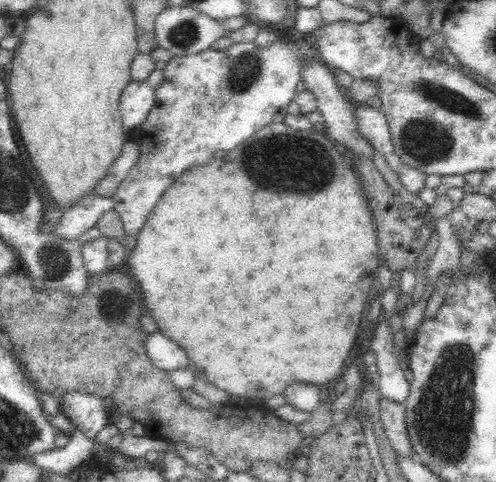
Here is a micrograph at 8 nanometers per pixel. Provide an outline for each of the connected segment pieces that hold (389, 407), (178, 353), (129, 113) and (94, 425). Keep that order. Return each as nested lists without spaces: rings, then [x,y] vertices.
[[[384,396],[380,398],[380,419],[384,425],[385,436],[393,450],[404,458],[414,458],[416,452],[406,430],[405,403],[398,404]]]
[[[162,334],[148,336],[145,348],[154,367],[159,370],[168,372],[176,369],[194,368],[186,350]]]
[[[131,80],[122,90],[119,98],[119,112],[123,120],[123,128],[140,126],[150,114],[155,104],[155,88],[144,80]]]
[[[79,391],[66,392],[58,408],[70,418],[81,434],[94,439],[109,424],[108,409],[104,407],[103,399]]]

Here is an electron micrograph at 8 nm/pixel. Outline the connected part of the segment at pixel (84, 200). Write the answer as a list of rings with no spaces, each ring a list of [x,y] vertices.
[[[90,191],[73,205],[65,208],[62,217],[53,226],[52,233],[62,239],[79,239],[89,228],[96,226],[102,214],[113,206],[112,197]]]

